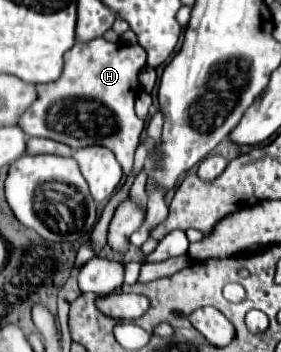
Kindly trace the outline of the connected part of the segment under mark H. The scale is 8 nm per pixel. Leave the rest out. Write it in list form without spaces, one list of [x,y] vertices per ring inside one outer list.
[[[95,38],[91,42],[77,42],[71,50],[65,52],[65,70],[61,78],[57,82],[37,86],[39,98],[21,116],[19,126],[29,136],[49,138],[49,140],[67,144],[73,150],[85,148],[85,146],[105,146],[117,156],[125,176],[129,178],[131,166],[133,166],[133,154],[135,154],[135,148],[139,146],[139,136],[145,126],[145,122],[139,120],[133,110],[133,100],[139,92],[137,74],[143,66],[145,66],[145,50],[141,50],[139,44],[137,46],[127,46],[125,42],[113,44],[113,42],[107,42],[105,38]]]

